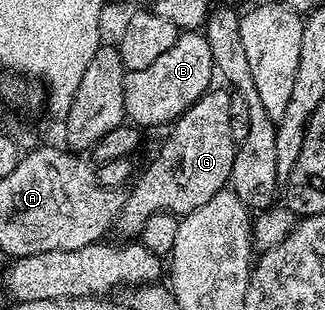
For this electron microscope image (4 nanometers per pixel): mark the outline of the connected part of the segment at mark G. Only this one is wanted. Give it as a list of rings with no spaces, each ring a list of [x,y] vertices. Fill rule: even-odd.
[[[210,88],[184,115],[172,122],[157,155],[144,169],[141,178],[139,175],[132,182],[125,206],[115,222],[116,232],[125,236],[122,238],[140,238],[143,223],[147,223],[151,215],[175,213],[182,217],[189,214],[230,182],[237,146],[230,125],[230,103],[233,99],[226,88],[217,88]]]

